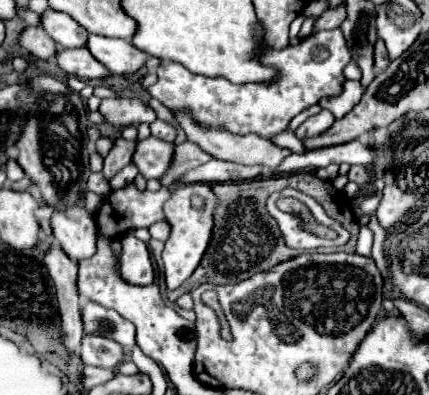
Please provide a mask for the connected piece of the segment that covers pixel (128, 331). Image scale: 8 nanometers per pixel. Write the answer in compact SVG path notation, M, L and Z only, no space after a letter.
M83 304L81 320L85 334L99 334L109 340L115 340L123 348L135 346L135 326L121 318L115 310L107 310L101 304Z

